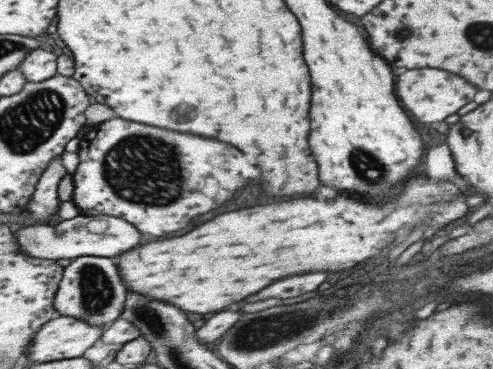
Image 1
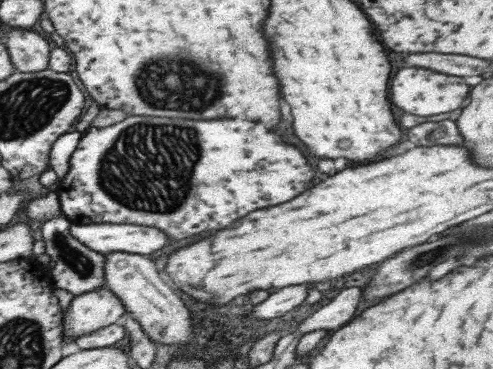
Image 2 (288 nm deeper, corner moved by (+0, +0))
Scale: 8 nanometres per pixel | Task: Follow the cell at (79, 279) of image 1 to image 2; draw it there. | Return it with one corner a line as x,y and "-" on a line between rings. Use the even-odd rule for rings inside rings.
51,218
41,226
41,236
43,236
43,244
45,244
45,252
49,254
49,260
55,262
53,270
51,270
51,280
53,286
59,290
65,290
69,294
83,296
95,290
105,288
105,256
99,252
89,250
85,244
81,244
79,240
75,240
69,232
69,220
67,218

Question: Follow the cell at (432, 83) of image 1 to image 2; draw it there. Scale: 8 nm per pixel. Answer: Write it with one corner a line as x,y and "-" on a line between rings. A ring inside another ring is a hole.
401,68
391,80
389,92
391,92
391,102
403,112
409,112
415,116
435,116
435,114
451,112
459,108
463,98
467,98
467,92
471,90
463,82
463,78
453,78
453,76
445,76
445,74
437,74
421,68

